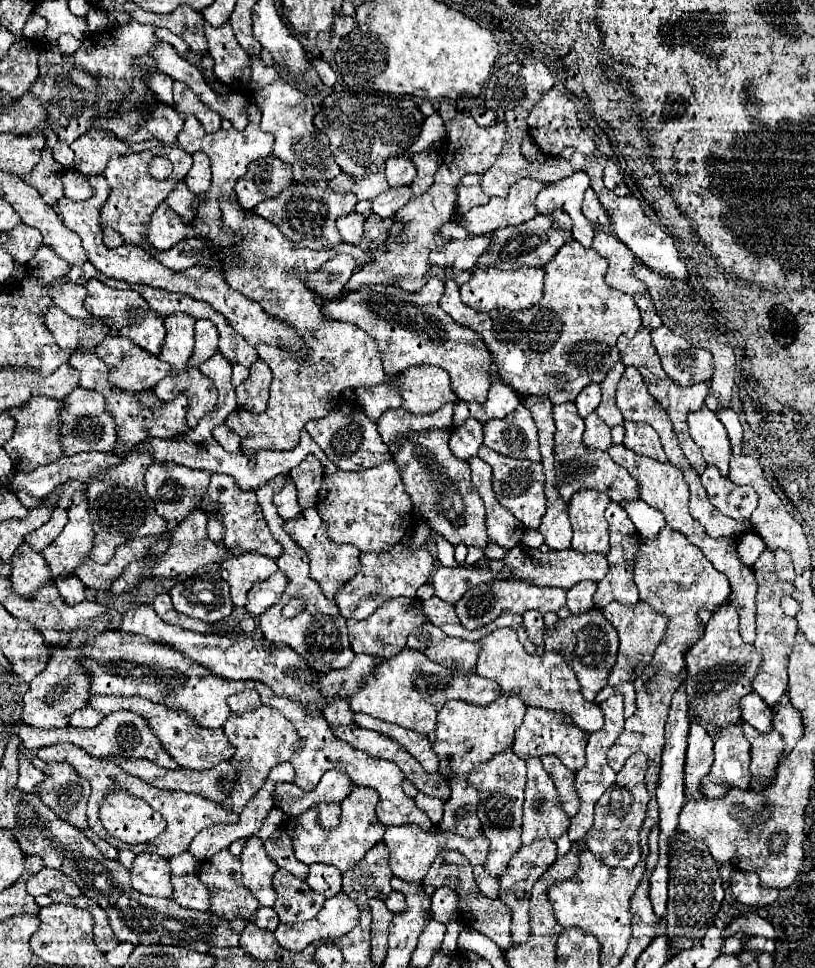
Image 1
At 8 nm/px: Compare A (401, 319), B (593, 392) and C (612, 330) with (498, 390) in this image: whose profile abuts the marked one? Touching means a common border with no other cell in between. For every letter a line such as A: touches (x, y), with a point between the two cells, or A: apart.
A: touches (478, 402)
B: apart
C: touches (511, 387)

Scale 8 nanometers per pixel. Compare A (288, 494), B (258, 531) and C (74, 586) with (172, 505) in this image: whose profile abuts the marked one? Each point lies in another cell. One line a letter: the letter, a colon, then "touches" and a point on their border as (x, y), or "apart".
A: apart
B: touches (207, 490)
C: apart

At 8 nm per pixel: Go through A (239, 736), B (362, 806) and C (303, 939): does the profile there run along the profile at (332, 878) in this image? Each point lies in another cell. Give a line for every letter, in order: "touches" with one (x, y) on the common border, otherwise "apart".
A: apart
B: touches (327, 864)
C: touches (334, 895)

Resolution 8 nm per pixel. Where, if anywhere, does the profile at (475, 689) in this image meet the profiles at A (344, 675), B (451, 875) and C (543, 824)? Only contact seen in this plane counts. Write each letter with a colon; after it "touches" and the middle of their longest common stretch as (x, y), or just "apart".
A: touches (363, 678)
B: apart
C: apart

